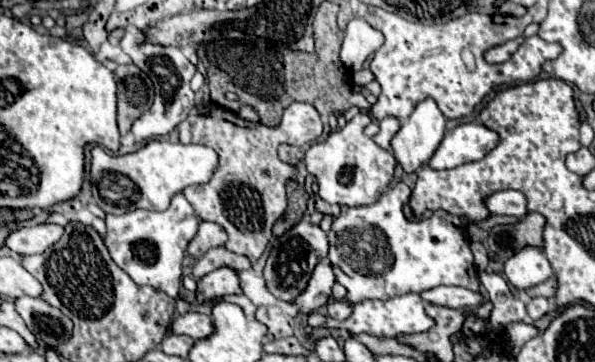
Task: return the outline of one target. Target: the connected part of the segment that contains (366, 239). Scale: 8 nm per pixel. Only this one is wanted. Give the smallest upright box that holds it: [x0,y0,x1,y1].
[327,183,479,319]

